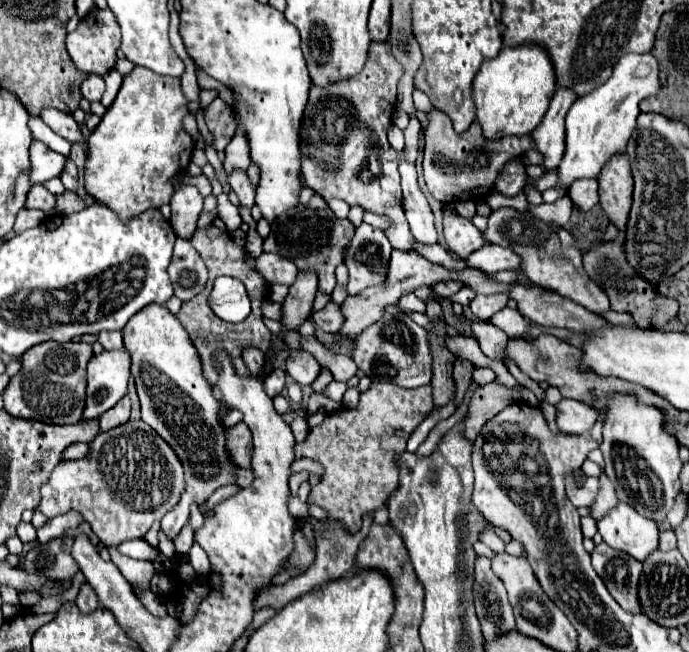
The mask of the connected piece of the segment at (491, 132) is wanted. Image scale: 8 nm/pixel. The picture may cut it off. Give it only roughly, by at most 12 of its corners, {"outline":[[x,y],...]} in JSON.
{"outline":[[541,46],[501,48],[473,80],[487,140],[533,132],[555,90]]}

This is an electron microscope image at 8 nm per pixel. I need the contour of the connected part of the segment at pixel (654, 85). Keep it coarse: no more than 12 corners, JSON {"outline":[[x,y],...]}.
{"outline":[[653,54],[621,56],[575,100],[565,154],[543,202],[623,154],[639,102],[659,92]]}

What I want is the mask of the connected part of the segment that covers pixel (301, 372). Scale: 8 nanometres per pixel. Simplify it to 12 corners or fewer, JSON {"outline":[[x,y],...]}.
{"outline":[[293,350],[287,372],[297,384],[311,384],[321,366],[309,352]]}

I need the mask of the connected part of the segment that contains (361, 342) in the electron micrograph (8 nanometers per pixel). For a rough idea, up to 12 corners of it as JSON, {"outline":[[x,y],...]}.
{"outline":[[387,312],[357,336],[353,360],[373,382],[425,386],[427,330]]}

